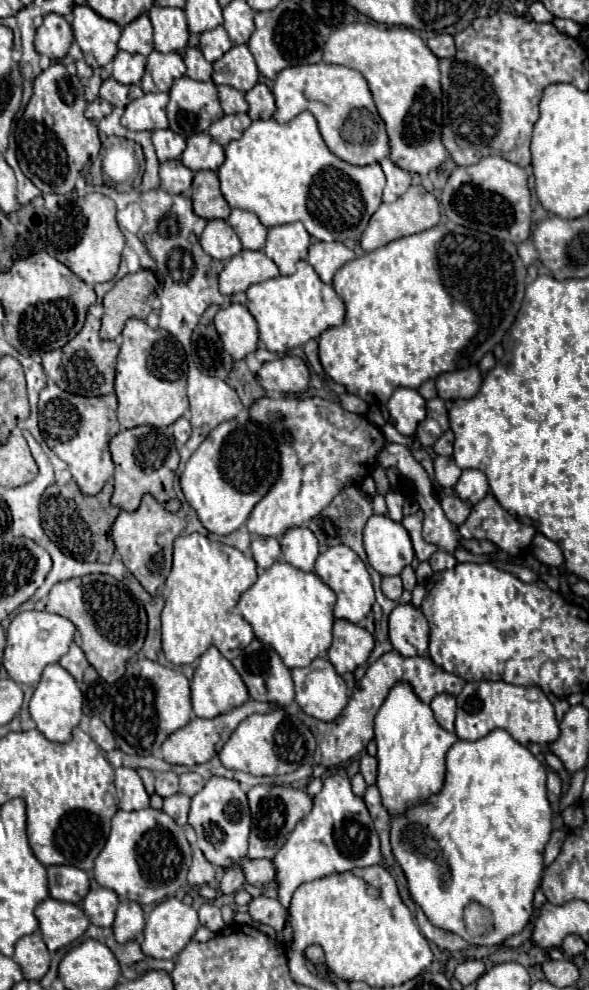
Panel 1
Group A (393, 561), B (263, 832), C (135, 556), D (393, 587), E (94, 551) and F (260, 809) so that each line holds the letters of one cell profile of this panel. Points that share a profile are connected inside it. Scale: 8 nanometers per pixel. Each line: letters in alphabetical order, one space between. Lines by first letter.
A
B F
C
D
E

